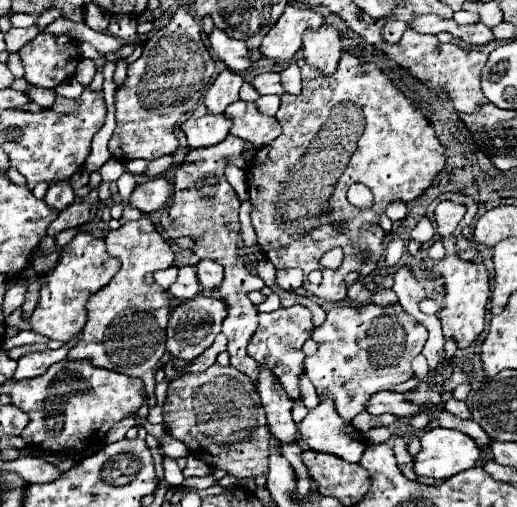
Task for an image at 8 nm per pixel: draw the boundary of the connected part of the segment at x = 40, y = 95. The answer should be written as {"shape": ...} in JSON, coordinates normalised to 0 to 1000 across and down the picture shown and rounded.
{"shape":[[[60,170],[56,178],[48,178],[52,185],[56,185],[56,193],[60,193],[60,201],[68,201],[68,205],[75,205],[79,213],[95,213],[99,209],[99,201],[106,197],[106,181],[99,178],[75,178],[75,174],[68,174],[68,170]]]}

